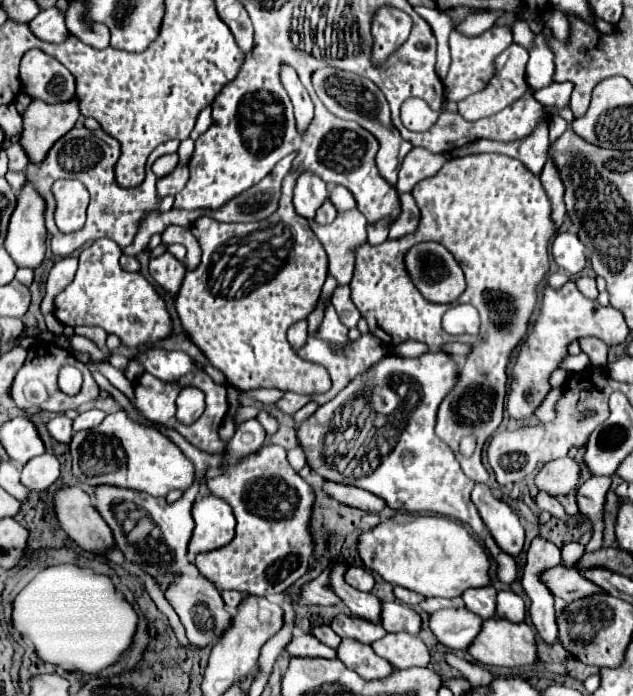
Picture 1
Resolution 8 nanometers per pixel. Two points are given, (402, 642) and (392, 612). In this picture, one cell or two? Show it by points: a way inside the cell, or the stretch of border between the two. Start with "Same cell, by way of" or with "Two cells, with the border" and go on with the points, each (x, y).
Two cells, with the border (388, 632), (405, 632), (410, 633), (411, 635), (418, 636)

